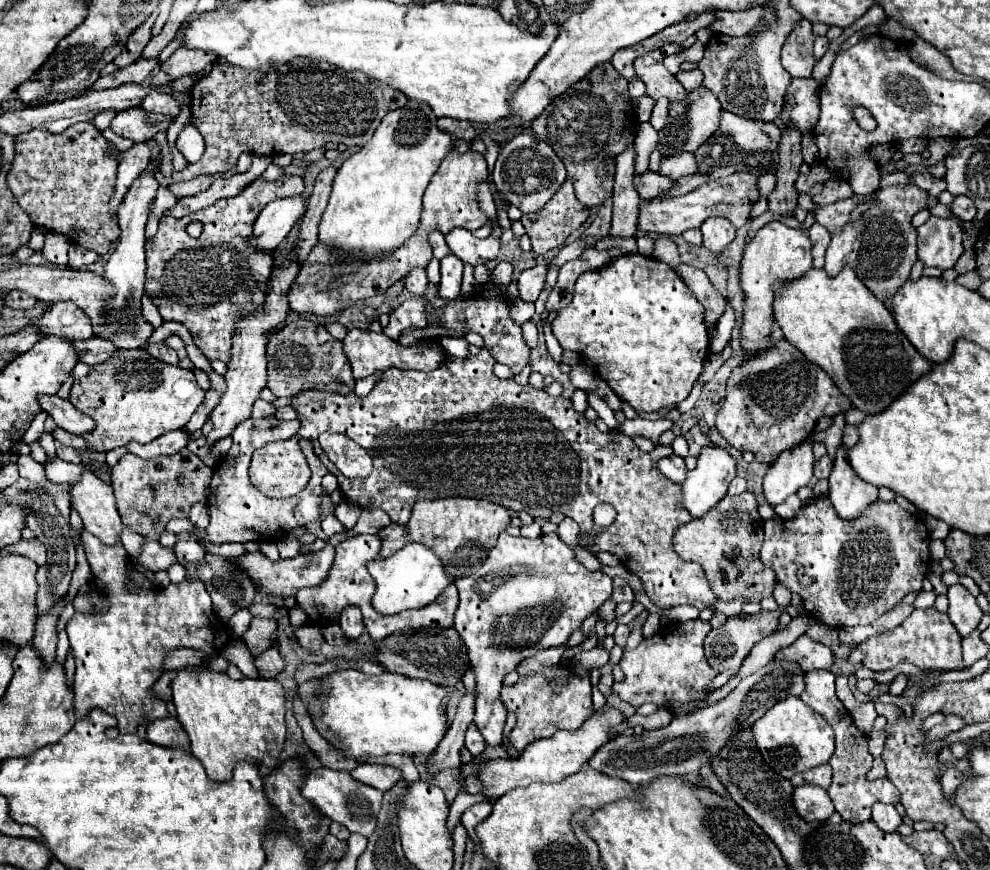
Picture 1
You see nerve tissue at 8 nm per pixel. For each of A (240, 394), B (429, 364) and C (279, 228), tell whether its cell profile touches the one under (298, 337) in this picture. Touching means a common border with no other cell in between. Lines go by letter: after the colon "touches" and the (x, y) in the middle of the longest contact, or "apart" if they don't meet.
A: touches (266, 351)
B: touches (348, 362)
C: apart

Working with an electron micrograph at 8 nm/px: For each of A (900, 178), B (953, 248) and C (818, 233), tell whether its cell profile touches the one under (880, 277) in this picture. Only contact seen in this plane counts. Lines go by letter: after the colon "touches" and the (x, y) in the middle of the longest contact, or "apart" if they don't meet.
A: touches (896, 185)
B: touches (916, 244)
C: touches (825, 251)

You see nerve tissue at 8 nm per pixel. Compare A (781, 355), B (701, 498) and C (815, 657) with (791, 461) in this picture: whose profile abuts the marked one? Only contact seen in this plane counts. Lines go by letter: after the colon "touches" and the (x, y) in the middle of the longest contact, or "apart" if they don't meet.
A: touches (789, 448)
B: apart
C: apart

